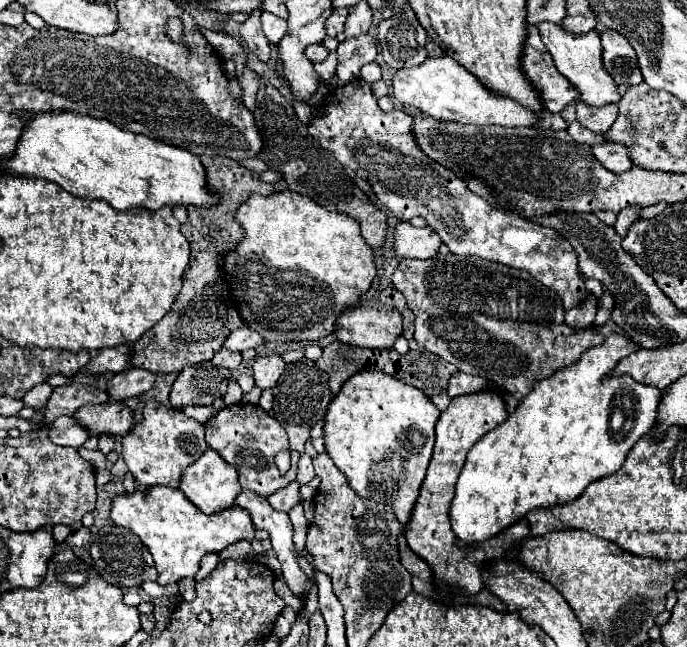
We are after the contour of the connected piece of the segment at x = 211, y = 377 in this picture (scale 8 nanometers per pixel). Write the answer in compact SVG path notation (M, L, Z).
M210 362L186 366L174 380L170 404L174 408L190 404L214 404L218 398L224 398L230 378L232 370L216 368Z

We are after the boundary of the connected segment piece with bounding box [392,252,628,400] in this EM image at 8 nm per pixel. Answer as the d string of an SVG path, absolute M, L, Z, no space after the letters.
M440 252L430 260L402 260L392 276L392 284L404 294L416 316L414 340L418 344L448 360L464 374L496 382L496 386L508 390L518 400L528 396L538 380L578 362L582 352L602 344L614 330L628 336L618 324L614 324L614 320L608 320L602 328L590 326L586 332L574 332L574 328L568 328L564 322L564 308L556 292L538 284L538 280L534 280L528 272L518 272L516 268L486 262L476 256L454 256L450 252L444 256Z

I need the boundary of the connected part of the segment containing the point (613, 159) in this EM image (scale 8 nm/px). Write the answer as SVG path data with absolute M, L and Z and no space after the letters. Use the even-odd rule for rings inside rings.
M604 142L604 144L598 144L592 148L594 150L594 156L596 160L606 166L610 172L614 174L620 174L620 172L626 172L632 168L632 160L630 160L630 152L624 144L612 144L612 142Z

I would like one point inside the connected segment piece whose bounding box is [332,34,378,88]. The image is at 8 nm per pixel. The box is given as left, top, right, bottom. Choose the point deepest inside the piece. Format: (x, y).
(353, 53)

